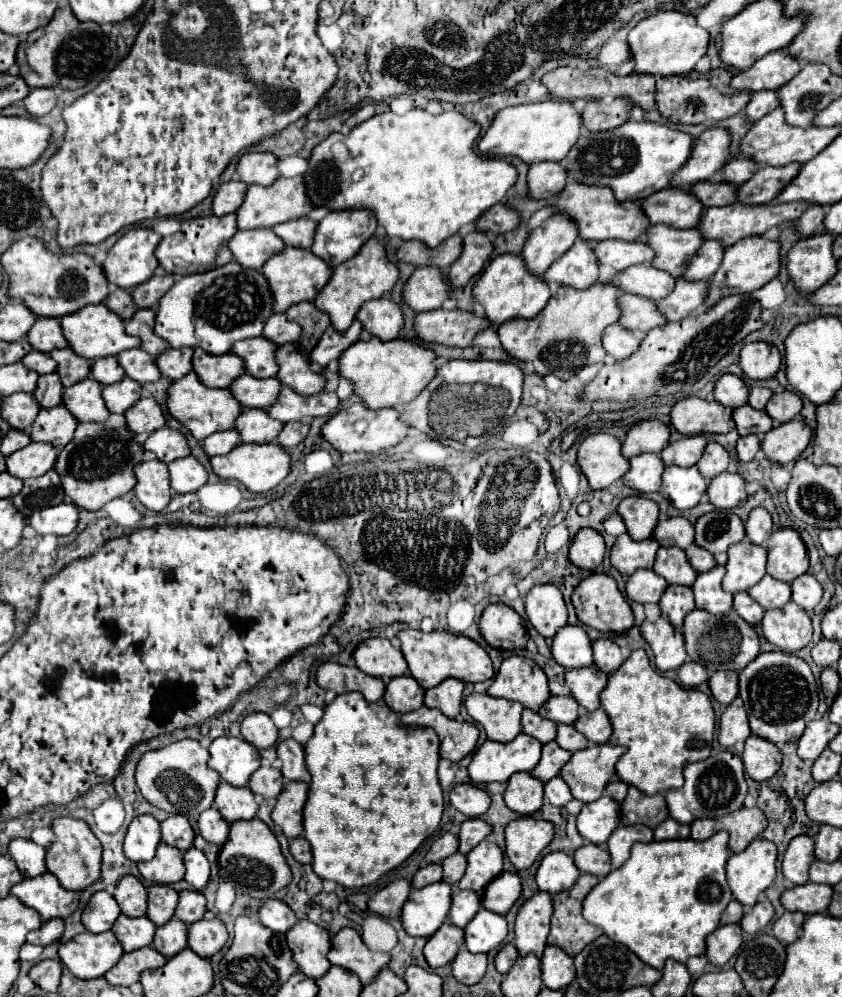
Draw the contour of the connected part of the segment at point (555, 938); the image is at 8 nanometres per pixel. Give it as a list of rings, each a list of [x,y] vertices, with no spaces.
[[[581,874],[573,888],[553,896],[553,916],[547,944],[559,946],[569,956],[577,956],[589,942],[603,934],[601,928],[589,924],[581,916],[583,898],[597,882],[599,882],[597,876]]]

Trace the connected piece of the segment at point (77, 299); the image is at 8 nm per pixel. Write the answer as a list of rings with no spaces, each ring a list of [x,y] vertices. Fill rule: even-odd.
[[[37,238],[17,240],[1,258],[9,274],[9,296],[19,298],[37,316],[61,318],[87,304],[101,304],[109,294],[103,268],[87,254],[53,254]]]

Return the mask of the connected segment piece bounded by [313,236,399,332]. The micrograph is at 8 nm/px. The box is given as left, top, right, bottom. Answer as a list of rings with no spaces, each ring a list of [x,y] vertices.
[[[373,236],[361,246],[361,250],[357,252],[355,258],[333,268],[331,280],[325,284],[325,288],[317,294],[317,298],[313,302],[317,304],[319,310],[329,314],[331,324],[339,332],[345,332],[351,326],[353,318],[357,316],[361,304],[367,300],[373,300],[373,298],[381,298],[383,294],[391,292],[393,286],[397,284],[397,280],[399,280],[399,268],[389,260],[387,250],[379,242],[379,238]]]

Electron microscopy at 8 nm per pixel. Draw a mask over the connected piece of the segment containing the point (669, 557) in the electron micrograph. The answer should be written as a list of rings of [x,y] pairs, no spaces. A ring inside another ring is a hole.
[[[659,548],[653,570],[663,576],[669,584],[691,586],[697,572],[691,568],[685,552],[681,548]]]

